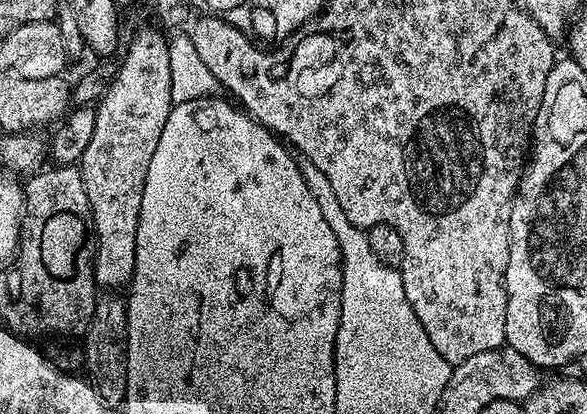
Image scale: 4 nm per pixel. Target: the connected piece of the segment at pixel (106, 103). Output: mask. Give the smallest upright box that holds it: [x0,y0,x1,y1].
[78,26,174,288]

